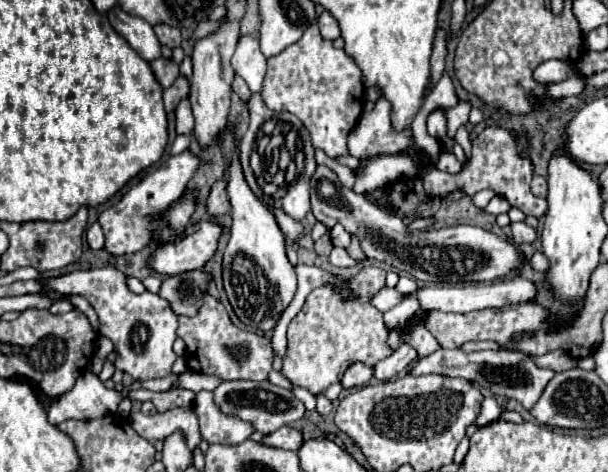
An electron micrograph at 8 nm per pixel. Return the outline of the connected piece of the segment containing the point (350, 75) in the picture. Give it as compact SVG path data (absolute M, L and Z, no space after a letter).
M313 23L297 43L267 61L261 97L269 109L297 115L311 133L313 147L337 159L347 155L347 135L363 113L365 85L357 63L343 49L335 49L331 41L323 39L317 23Z

